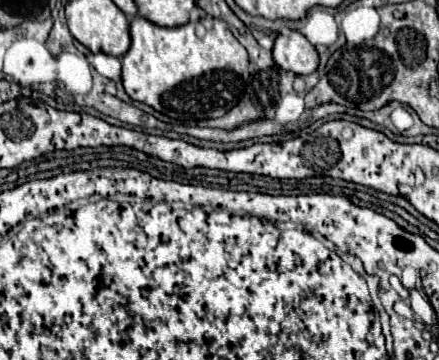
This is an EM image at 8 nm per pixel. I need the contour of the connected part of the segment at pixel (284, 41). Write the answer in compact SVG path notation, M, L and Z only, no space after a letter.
M299 31L277 35L273 59L283 71L293 71L297 75L309 75L319 67L319 55L315 47Z

